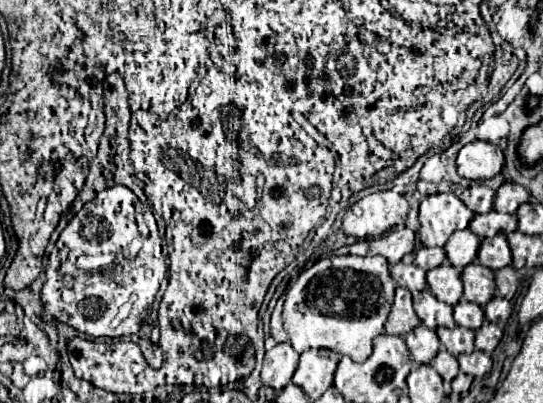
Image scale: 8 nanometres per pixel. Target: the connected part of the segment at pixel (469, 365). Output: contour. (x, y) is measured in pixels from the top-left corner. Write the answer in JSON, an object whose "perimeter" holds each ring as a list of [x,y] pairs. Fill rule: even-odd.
{"perimeter":[[[474,350],[472,354],[460,354],[458,364],[460,364],[460,370],[468,376],[486,376],[492,368],[490,356],[480,350]]]}

